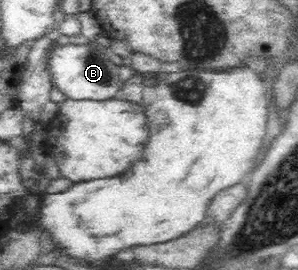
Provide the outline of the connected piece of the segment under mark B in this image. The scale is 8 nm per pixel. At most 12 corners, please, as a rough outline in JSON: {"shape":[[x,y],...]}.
{"shape":[[82,38],[53,44],[47,70],[71,100],[115,98],[120,67]]}

